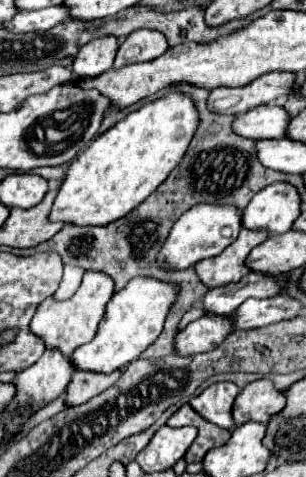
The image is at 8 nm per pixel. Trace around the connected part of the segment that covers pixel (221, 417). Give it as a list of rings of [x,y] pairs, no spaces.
[[[217,382],[217,384],[207,386],[199,396],[191,398],[189,404],[205,420],[231,430],[233,428],[231,406],[237,394],[239,394],[239,388],[233,382]]]

